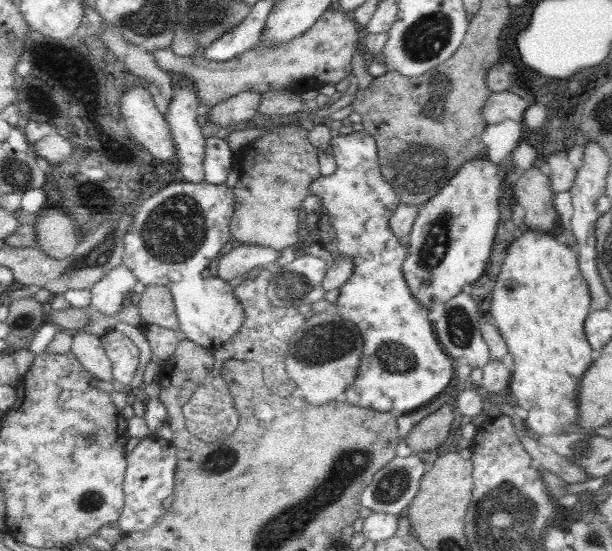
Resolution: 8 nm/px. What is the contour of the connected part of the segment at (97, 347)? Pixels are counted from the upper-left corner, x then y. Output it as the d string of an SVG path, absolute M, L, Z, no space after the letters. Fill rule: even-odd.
M88 330L75 331L71 341L71 352L76 359L93 375L102 381L112 381L112 364L106 355L97 335Z

